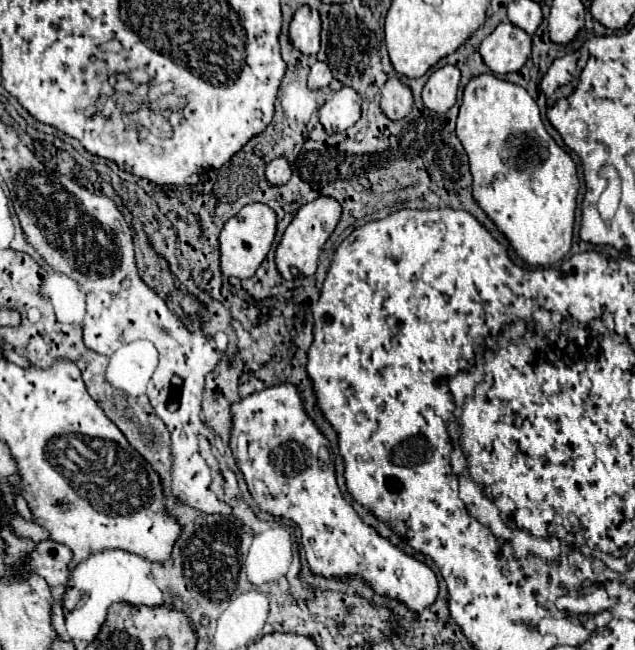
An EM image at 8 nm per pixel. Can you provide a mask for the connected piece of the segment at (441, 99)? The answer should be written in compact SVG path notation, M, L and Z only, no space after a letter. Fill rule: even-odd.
M447 64L437 68L423 88L423 104L433 112L447 112L457 100L459 80L461 74L457 66Z

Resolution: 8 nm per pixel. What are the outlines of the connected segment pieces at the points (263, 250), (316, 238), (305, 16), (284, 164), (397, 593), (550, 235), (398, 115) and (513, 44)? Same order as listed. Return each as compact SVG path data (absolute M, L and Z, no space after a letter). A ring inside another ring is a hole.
M247 204L243 206L233 218L229 218L221 230L219 244L221 244L221 272L225 276L235 276L235 278L251 278L261 262L265 260L273 238L275 238L275 226L277 226L277 216L267 208L267 204Z
M317 196L313 202L307 202L303 208L299 208L295 218L287 226L283 240L279 242L277 252L275 252L277 270L281 272L281 276L285 280L295 278L293 268L297 268L297 272L301 276L313 276L315 274L317 264L319 264L319 252L323 250L327 238L333 234L339 218L341 218L341 204L331 196Z
M299 6L289 24L289 36L293 46L307 56L315 56L319 52L319 32L319 12L309 6Z
M283 156L271 160L271 162L267 164L267 170L265 170L267 180L269 180L271 184L275 184L275 186L281 186L281 184L289 182L291 174L293 174L293 172L291 172L291 164L289 164L289 160L283 158Z
M277 384L261 392L255 392L243 398L239 404L233 404L231 414L233 414L231 450L233 450L233 456L237 454L237 466L245 476L249 492L253 494L255 502L263 510L279 518L289 518L301 528L301 544L307 554L307 564L315 574L345 578L351 572L367 580L375 588L375 592L391 596L391 598L399 598L415 612L421 612L423 608L431 606L437 600L439 582L437 582L435 572L425 562L405 554L401 548L391 544L373 526L365 524L355 512L355 508L343 498L337 486L335 474L329 474L327 470L323 470L323 464L317 458L317 452L329 440L317 428L317 424L307 416L305 402L295 384ZM239 438L245 440L245 452L241 452L239 448Z
M479 74L471 78L463 90L457 138L469 156L475 202L509 240L515 254L529 266L549 266L559 262L571 250L579 178L571 156L547 134L539 108L529 92L523 86L501 80L493 74Z
M389 78L385 88L381 90L381 110L391 120L405 118L413 108L413 94L407 84L403 84L399 78Z
M501 22L481 42L479 54L495 74L517 72L531 54L531 36L511 22Z

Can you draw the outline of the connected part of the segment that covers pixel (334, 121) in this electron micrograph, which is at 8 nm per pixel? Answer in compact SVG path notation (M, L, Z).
M341 88L319 108L319 120L325 130L341 132L353 126L361 116L361 100L353 88Z

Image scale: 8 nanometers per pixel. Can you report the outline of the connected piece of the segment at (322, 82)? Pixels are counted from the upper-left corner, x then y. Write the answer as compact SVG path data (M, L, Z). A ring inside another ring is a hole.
M315 60L311 64L311 72L309 72L309 88L327 88L331 82L331 70L327 64Z

